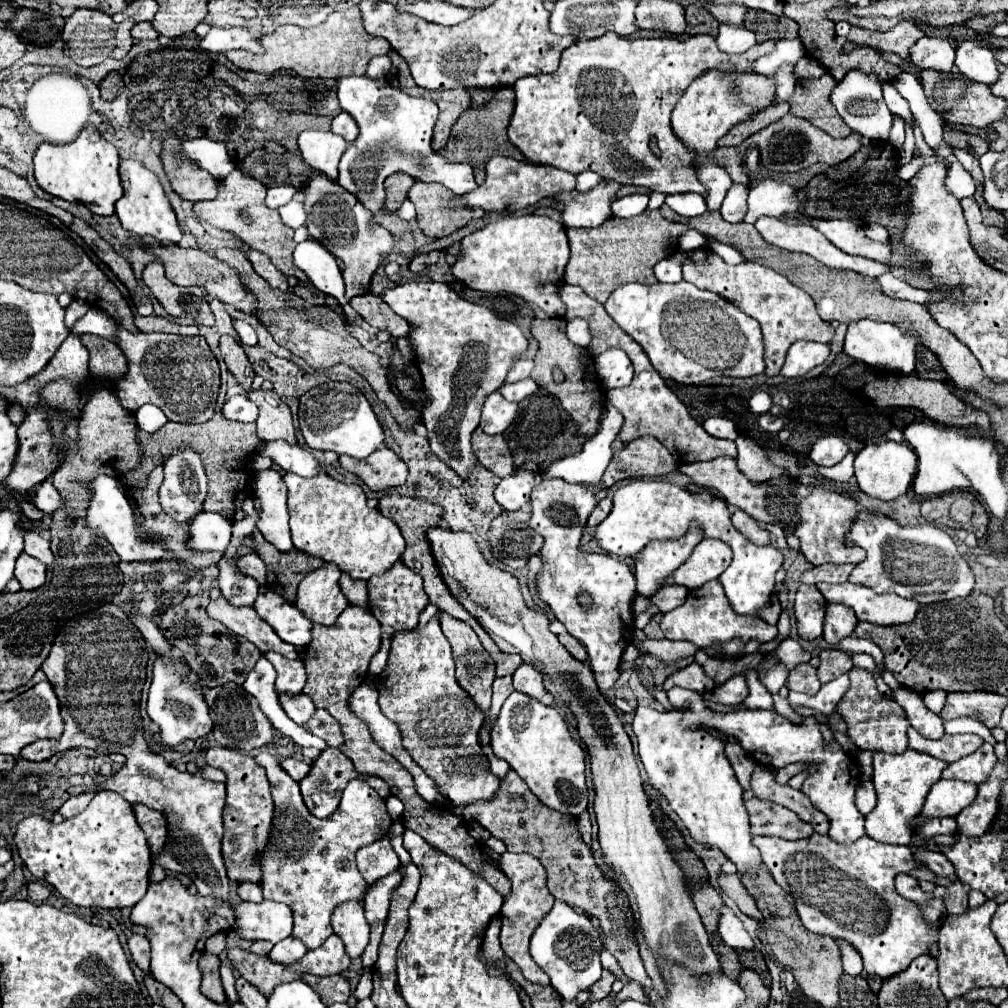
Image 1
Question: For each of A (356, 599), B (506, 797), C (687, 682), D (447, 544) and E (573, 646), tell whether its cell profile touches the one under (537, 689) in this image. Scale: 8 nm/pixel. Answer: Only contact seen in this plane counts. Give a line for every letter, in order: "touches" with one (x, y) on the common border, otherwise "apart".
A: apart
B: apart
C: apart
D: touches (538, 671)
E: apart

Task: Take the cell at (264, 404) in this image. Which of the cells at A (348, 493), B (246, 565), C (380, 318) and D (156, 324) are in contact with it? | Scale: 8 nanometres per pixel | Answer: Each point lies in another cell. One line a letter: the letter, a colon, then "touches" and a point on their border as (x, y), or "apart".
A: apart
B: apart
C: apart
D: apart

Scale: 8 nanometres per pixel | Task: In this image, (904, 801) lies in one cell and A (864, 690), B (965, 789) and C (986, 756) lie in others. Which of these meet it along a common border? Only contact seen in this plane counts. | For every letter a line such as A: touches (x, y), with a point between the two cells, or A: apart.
A: touches (889, 753)
B: touches (922, 806)
C: touches (942, 770)

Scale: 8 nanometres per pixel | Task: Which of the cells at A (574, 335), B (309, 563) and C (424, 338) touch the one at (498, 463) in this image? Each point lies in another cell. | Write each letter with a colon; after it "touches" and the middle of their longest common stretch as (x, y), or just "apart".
A: apart
B: apart
C: touches (472, 446)

